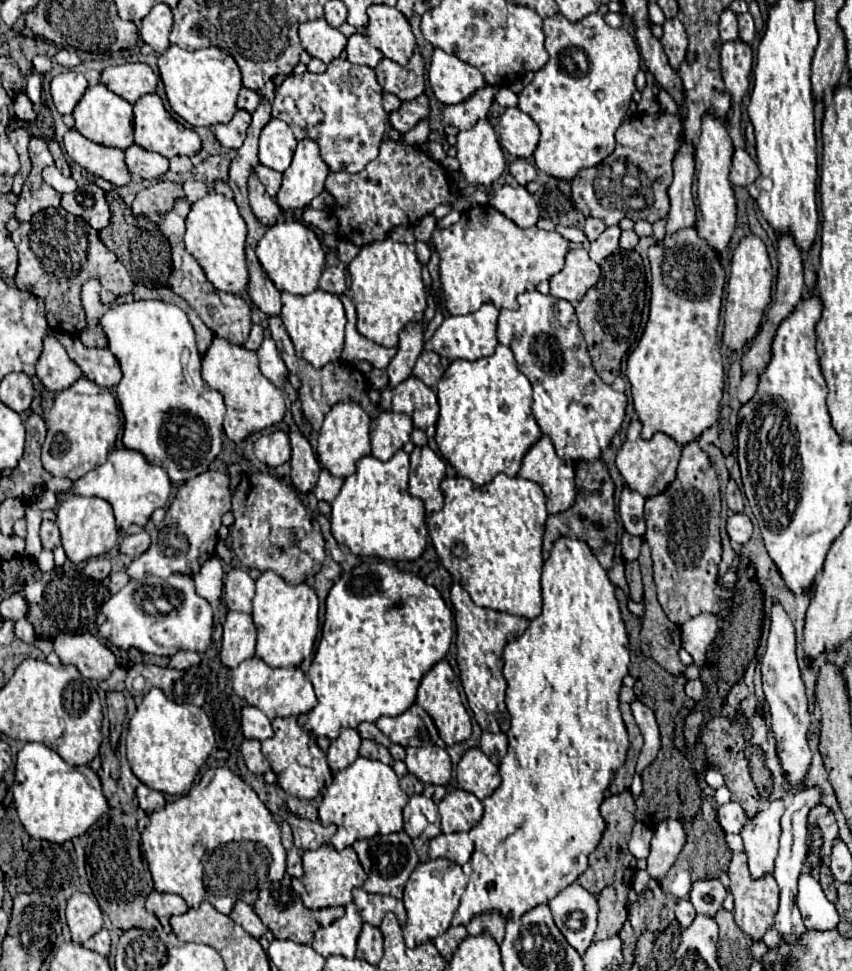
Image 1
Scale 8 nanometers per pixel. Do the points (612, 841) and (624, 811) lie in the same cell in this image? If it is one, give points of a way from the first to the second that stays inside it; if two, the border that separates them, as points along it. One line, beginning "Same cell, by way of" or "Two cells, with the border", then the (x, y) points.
Same cell, by way of (614, 839)

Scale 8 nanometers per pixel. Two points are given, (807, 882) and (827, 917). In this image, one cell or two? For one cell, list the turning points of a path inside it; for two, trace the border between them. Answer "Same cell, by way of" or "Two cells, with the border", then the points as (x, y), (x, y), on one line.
Same cell, by way of (814, 900)

